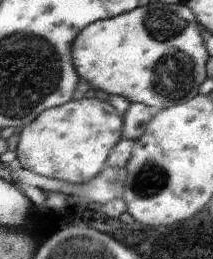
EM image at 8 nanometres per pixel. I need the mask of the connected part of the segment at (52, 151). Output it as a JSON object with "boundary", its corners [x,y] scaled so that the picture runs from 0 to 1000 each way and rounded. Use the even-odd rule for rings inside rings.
{"boundary":[[[357,378],[291,417],[207,432],[150,486],[94,502],[75,602],[113,649],[197,680],[394,718],[394,703],[423,703],[498,649],[498,618],[535,587],[535,564],[573,541],[582,479],[592,448],[573,448],[516,386]]]}

